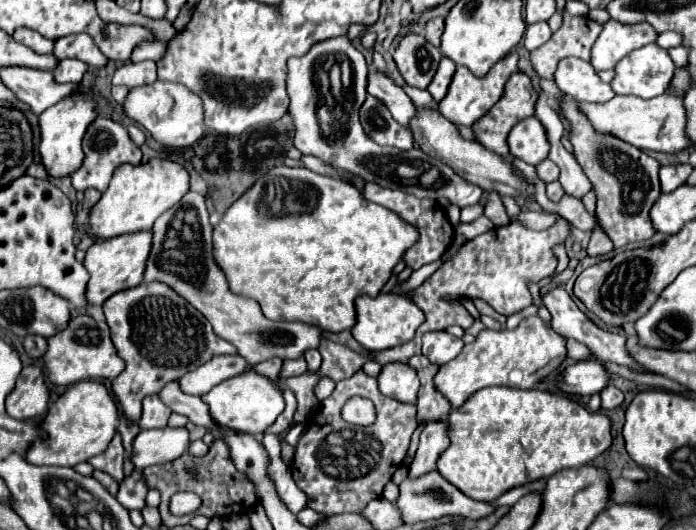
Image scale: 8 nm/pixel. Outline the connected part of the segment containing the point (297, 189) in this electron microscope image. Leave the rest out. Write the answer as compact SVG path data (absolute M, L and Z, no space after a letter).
M276 166L276 168L268 170L242 198L238 198L226 210L224 218L214 228L214 256L216 256L216 262L220 264L222 272L226 274L230 292L238 294L238 296L244 296L244 298L256 300L260 304L260 308L262 308L262 312L264 312L266 318L270 318L270 320L286 320L286 322L304 322L304 324L312 324L312 326L318 326L318 328L328 330L328 332L342 332L342 330L350 330L352 324L356 322L354 298L362 296L362 294L378 296L380 290L382 290L382 286L392 276L392 268L402 260L404 252L408 248L412 248L412 244L418 242L418 238L420 238L420 232L418 232L416 226L404 222L392 210L388 210L388 208L384 208L380 204L368 202L356 186L346 184L344 180L338 180L338 178L330 178L330 176L322 176L322 174L310 172L308 168Z

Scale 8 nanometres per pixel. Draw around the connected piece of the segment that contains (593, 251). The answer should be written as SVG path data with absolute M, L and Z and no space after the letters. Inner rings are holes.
M598 228L592 232L592 238L590 238L590 244L588 244L588 256L600 256L600 254L608 254L614 250L614 244L612 240L608 240L608 236Z

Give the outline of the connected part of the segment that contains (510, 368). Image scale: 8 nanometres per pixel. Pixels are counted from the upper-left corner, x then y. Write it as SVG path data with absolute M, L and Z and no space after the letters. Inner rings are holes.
M538 316L522 320L514 330L502 328L496 332L484 328L476 340L472 344L466 344L454 360L440 366L438 374L434 376L434 386L450 402L452 408L460 408L460 404L464 404L466 398L476 390L490 386L534 388L536 382L544 380L562 364L566 358L564 344L564 338L544 326Z

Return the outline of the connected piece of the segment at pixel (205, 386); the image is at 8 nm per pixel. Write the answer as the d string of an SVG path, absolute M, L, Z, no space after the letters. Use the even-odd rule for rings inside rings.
M214 356L200 368L178 378L178 384L180 384L182 392L186 392L186 394L204 396L216 384L220 384L220 380L228 380L228 378L244 372L246 366L248 364L242 356Z

